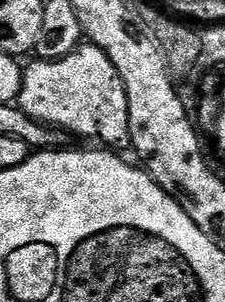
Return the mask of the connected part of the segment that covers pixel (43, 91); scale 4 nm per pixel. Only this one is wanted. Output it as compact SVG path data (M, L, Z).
M83 43L59 61L31 61L22 74L22 90L16 102L18 108L44 125L87 137L90 140L87 142L101 143L114 151L122 151L130 145L126 88L112 59L108 59L102 49Z

